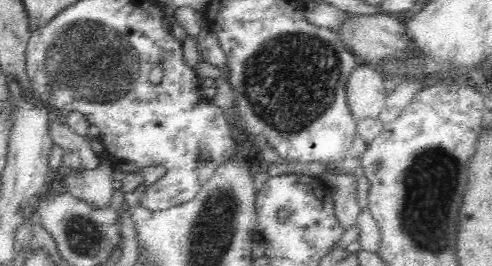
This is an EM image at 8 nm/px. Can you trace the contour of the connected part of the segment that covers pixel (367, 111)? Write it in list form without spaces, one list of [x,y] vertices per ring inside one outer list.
[[[375,64],[354,68],[347,83],[347,100],[354,119],[379,117],[384,106],[384,73]]]

